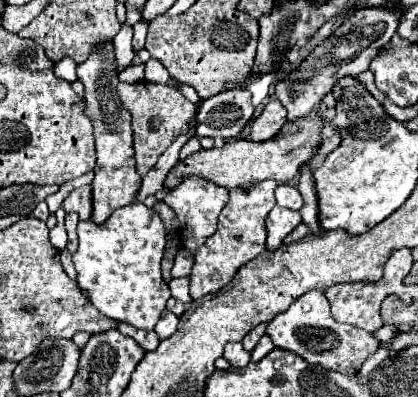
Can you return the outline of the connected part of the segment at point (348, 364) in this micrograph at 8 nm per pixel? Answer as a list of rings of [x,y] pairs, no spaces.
[[[310,291],[298,297],[286,311],[278,313],[268,323],[266,333],[270,335],[276,347],[292,351],[312,365],[322,365],[328,371],[338,371],[344,375],[356,375],[362,363],[380,347],[380,341],[368,331],[358,329],[354,325],[336,323],[330,315],[330,303],[326,301],[324,291]]]

